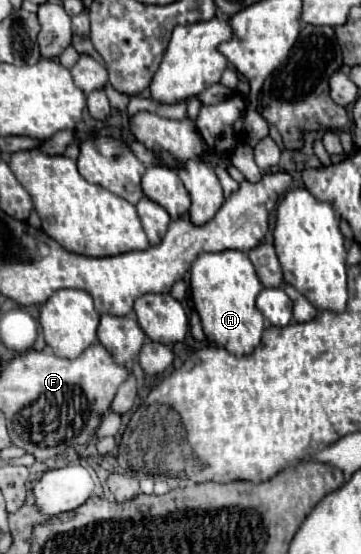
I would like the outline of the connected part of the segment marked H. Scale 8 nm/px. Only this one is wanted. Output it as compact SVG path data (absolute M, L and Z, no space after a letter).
M240 250L202 252L190 270L190 290L200 314L206 338L232 354L250 354L260 344L264 332L264 316L256 308L256 296L262 292L260 278L250 258Z

